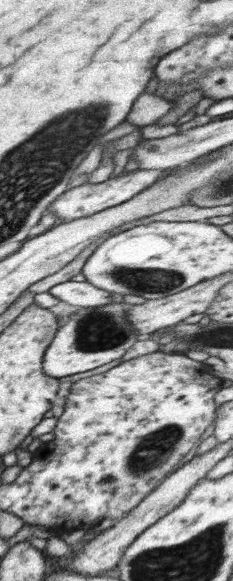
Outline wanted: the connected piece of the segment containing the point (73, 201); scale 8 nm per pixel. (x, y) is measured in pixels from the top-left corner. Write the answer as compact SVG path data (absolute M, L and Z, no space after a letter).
M138 169L133 172L125 172L117 178L111 178L101 184L85 183L82 186L70 187L63 196L59 196L59 200L55 200L49 208L49 212L59 219L60 223L69 223L73 220L86 218L97 214L97 212L106 210L131 200L135 195L146 191L147 188L161 180L163 171L155 169Z

